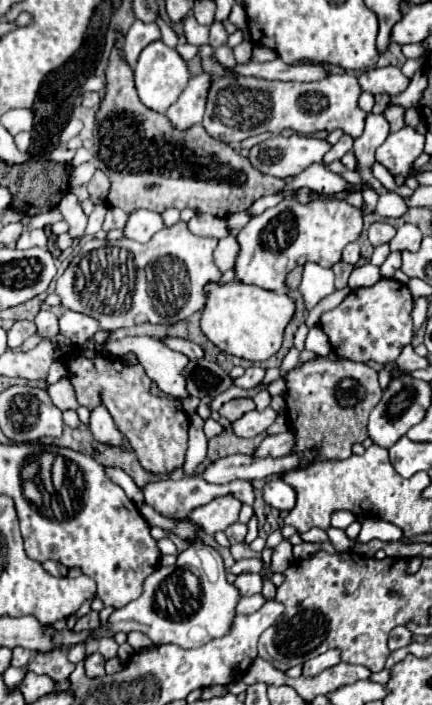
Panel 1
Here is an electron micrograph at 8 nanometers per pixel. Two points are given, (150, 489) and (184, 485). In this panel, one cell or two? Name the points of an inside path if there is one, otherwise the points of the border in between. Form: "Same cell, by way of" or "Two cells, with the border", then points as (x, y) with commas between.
Same cell, by way of (167, 483)

